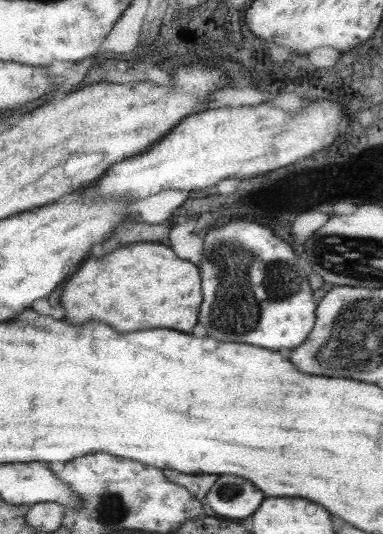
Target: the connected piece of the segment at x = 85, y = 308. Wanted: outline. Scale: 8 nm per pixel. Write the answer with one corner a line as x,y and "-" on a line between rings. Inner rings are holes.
138,242
120,247
102,259
86,259
82,267
64,283
64,291
59,305
64,309
66,323
86,323
102,321
118,331
140,331
151,329
171,329
191,333
196,325
198,305
200,305
200,281
196,265
178,259
172,249
150,242

